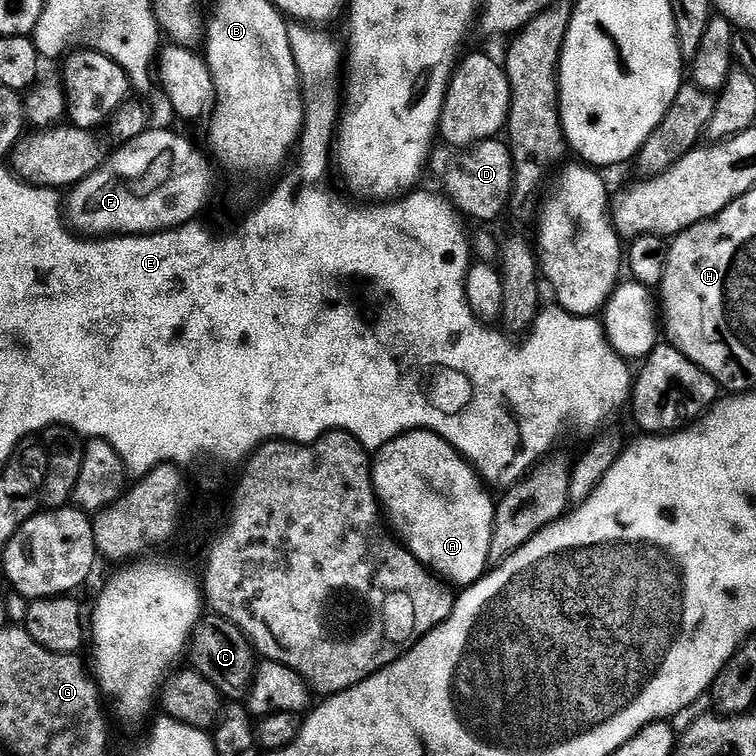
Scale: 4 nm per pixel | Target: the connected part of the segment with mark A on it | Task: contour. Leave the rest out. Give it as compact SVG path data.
M431 430L406 432L396 437L379 449L372 460L372 485L376 487L376 498L386 513L387 523L394 529L395 535L403 541L408 551L417 556L435 575L453 585L460 584L459 586L474 584L489 571L488 555L496 521L496 516L490 516L489 530L488 518L468 518L468 502L464 500L458 500L462 516L456 518L456 496L462 496L458 492L458 484L462 478L460 474L468 476L466 470L471 468L472 465L443 436L438 436Z

